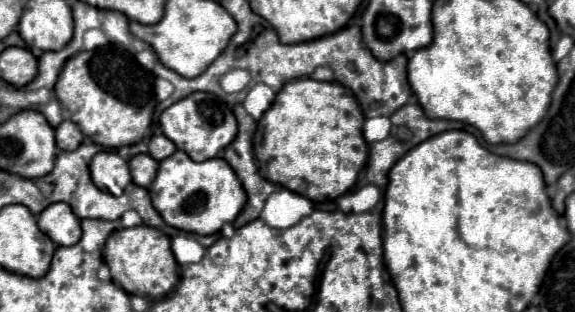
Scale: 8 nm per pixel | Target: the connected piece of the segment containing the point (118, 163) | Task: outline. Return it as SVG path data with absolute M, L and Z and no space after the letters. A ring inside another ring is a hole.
M115 151L97 153L93 157L89 169L91 169L93 183L105 193L119 197L119 195L123 195L125 187L131 183L129 165Z

